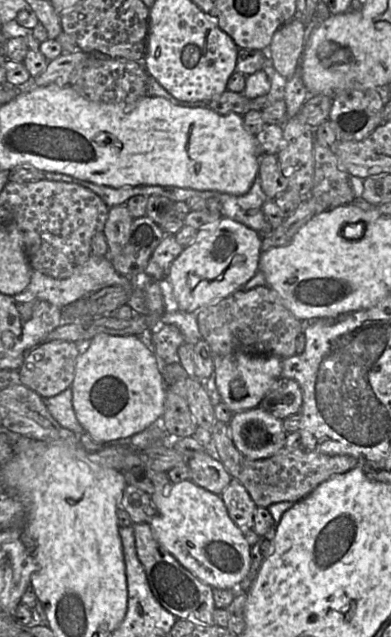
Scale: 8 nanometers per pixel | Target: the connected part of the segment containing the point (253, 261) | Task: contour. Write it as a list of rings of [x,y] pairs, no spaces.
[[[223,216],[198,230],[197,237],[174,260],[168,281],[180,311],[197,313],[244,286],[259,270],[262,238],[259,232]]]

